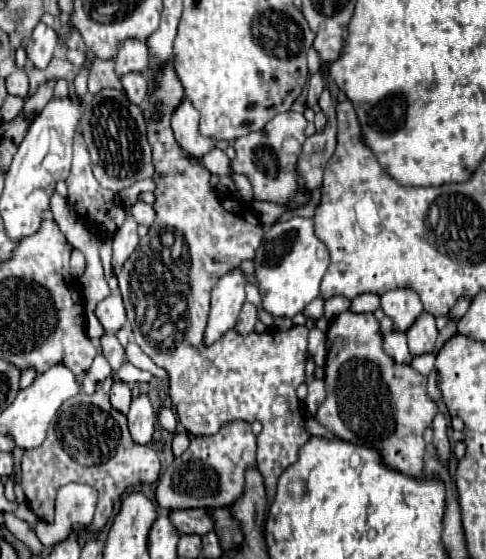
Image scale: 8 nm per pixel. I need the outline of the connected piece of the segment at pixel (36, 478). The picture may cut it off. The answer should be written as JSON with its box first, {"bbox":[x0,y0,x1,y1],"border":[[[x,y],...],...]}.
{"bbox":[20,379,160,533],"border":[[[104,379],[102,389],[98,389],[94,395],[80,391],[72,399],[64,401],[48,427],[48,437],[44,443],[36,449],[24,451],[20,465],[20,485],[26,493],[30,509],[40,521],[52,523],[54,499],[60,487],[72,481],[88,483],[98,491],[98,505],[86,531],[98,533],[106,527],[114,505],[128,487],[154,483],[160,477],[160,459],[154,449],[148,445],[134,445],[128,433],[126,417],[112,409],[108,401],[110,385],[112,379]]]}

